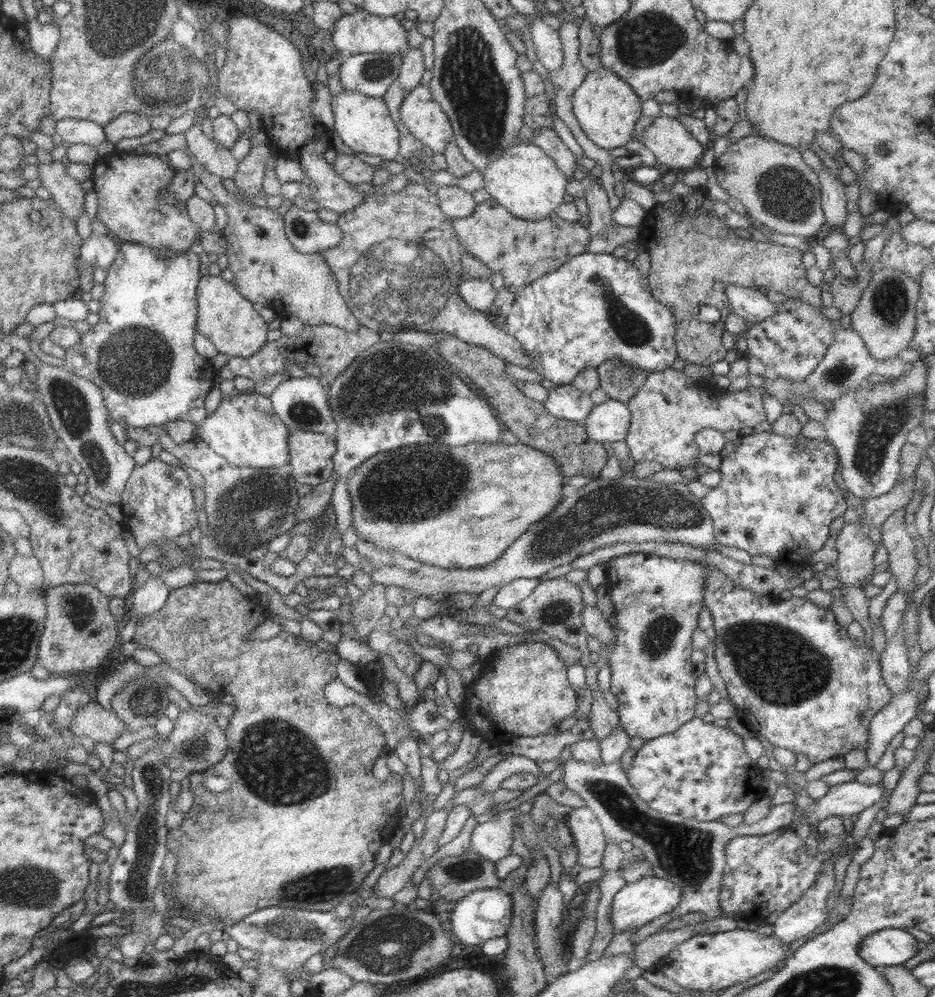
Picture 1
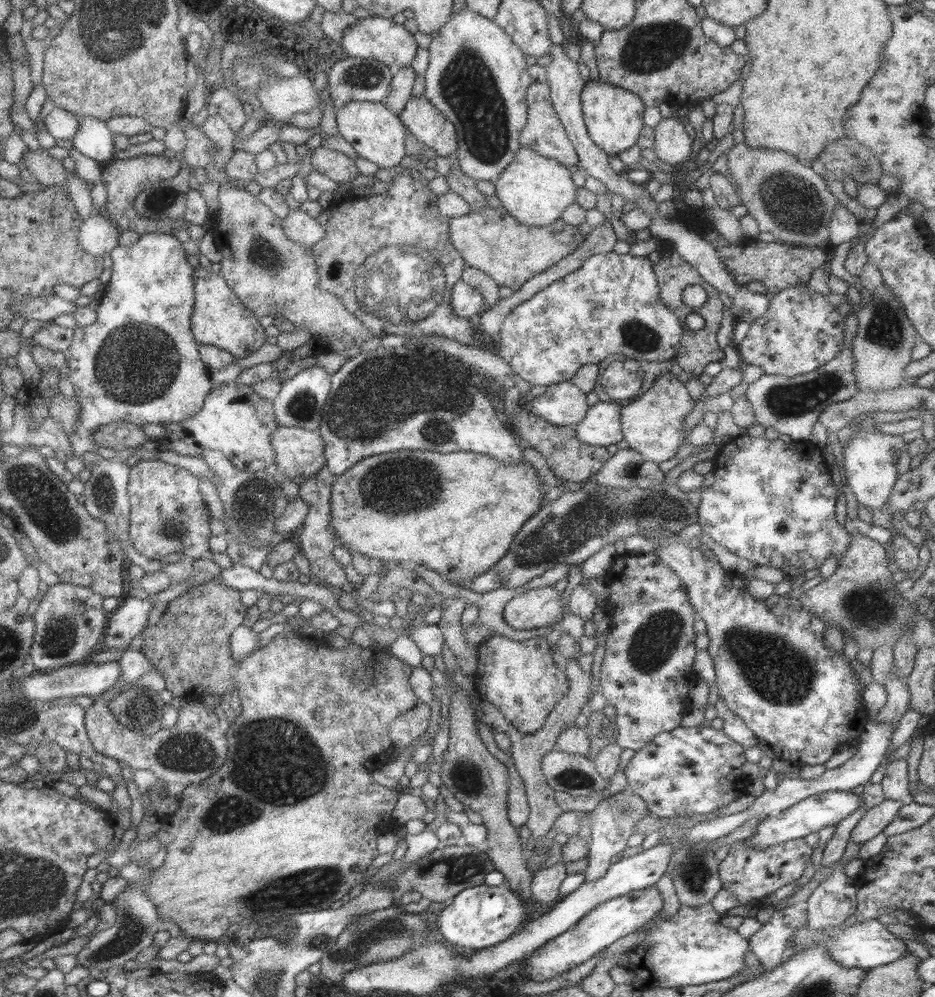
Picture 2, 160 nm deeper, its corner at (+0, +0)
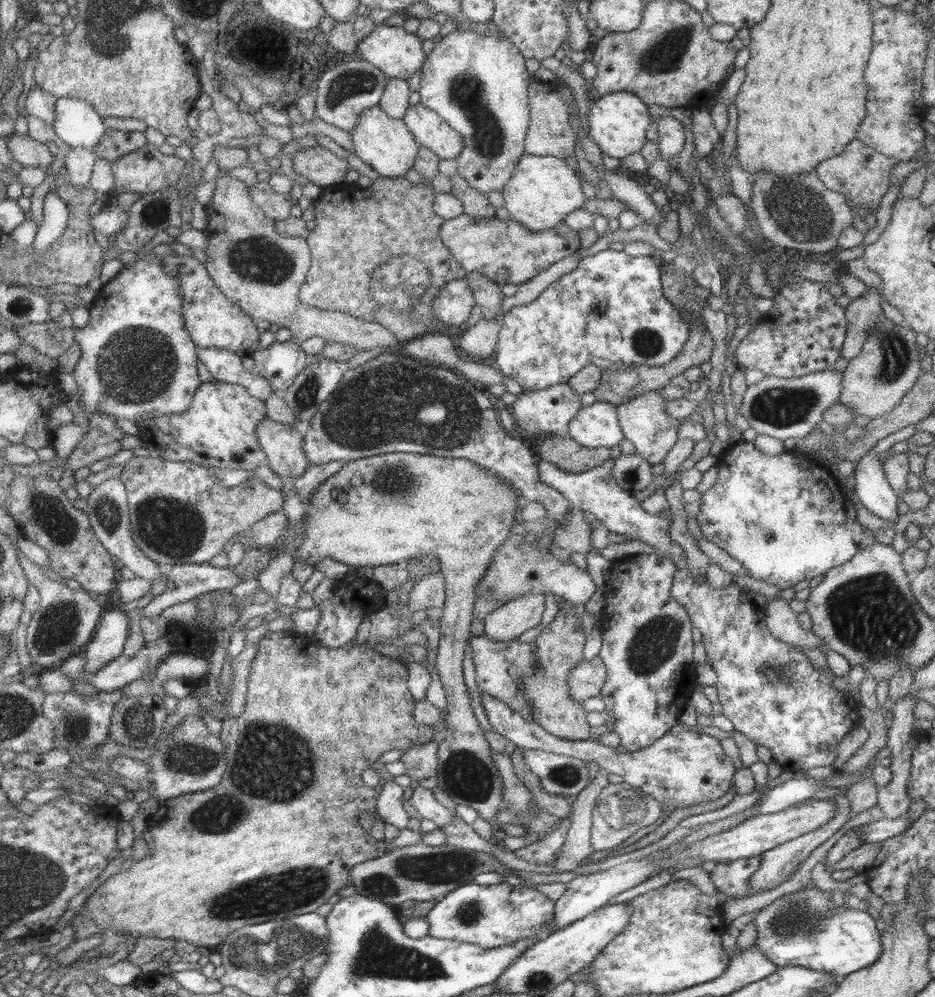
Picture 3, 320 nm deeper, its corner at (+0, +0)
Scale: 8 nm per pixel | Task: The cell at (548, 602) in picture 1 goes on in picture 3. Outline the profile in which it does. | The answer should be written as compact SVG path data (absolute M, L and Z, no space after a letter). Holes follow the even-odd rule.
M539 593L524 594L495 608L482 619L482 635L489 640L505 642L537 626L544 611L543 597L544 594Z

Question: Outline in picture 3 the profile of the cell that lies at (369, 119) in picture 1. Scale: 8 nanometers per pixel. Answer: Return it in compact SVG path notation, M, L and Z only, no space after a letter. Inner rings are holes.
M375 105L364 108L355 117L355 122L350 133L354 154L379 176L389 178L404 176L412 168L418 155L419 145L413 140L413 135L401 119L387 116L378 105Z

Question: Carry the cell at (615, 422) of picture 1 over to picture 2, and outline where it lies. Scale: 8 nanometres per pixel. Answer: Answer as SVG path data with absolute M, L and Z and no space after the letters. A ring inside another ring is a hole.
M598 401L593 404L576 425L572 426L577 440L583 444L607 446L622 439L620 408L622 403L609 404Z

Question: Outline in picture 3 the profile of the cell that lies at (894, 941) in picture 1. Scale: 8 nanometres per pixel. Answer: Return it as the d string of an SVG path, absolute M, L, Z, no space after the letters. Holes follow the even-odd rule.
M800 889L799 892L782 895L753 914L752 923L757 932L755 947L759 947L759 952L765 954L769 961L779 967L802 966L817 972L828 972L840 979L846 974L869 966L881 953L881 934L877 931L875 919L867 911L849 907L831 908L828 894L823 894L818 889Z

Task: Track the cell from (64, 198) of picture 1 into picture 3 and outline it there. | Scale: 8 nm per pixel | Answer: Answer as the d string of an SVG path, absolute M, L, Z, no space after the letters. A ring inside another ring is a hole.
M13 132L6 137L9 156L22 167L32 166L45 170L54 159L45 144L40 144L31 139L27 133L17 135Z

